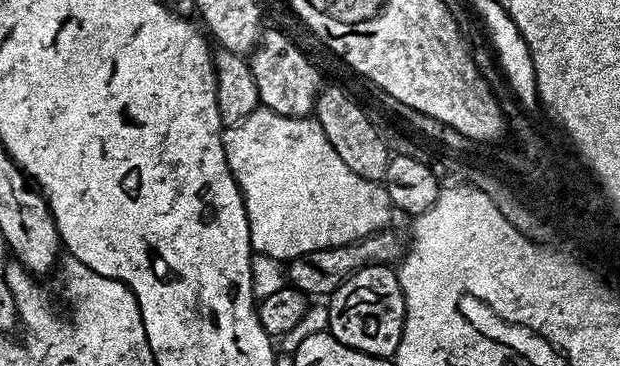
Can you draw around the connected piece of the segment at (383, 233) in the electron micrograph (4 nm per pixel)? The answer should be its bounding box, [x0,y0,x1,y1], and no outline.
[286,228,405,296]

